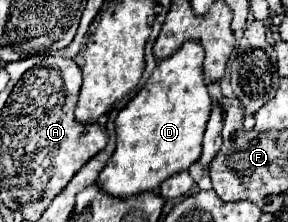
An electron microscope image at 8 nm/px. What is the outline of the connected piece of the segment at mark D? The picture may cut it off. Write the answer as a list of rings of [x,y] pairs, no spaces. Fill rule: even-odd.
[[[188,40],[184,42],[176,54],[168,56],[168,60],[160,60],[156,70],[152,72],[152,76],[148,78],[148,82],[144,84],[144,88],[126,104],[124,110],[120,110],[118,118],[116,118],[116,152],[112,154],[110,162],[106,164],[106,168],[100,172],[96,184],[116,196],[116,198],[130,198],[134,194],[142,194],[142,192],[150,192],[150,190],[158,190],[160,184],[182,172],[188,170],[190,164],[194,164],[200,158],[202,152],[202,136],[204,136],[204,128],[210,116],[210,94],[206,90],[204,84],[204,72],[202,72],[202,62],[204,62],[204,48],[200,48],[200,44],[196,44],[196,40]]]

